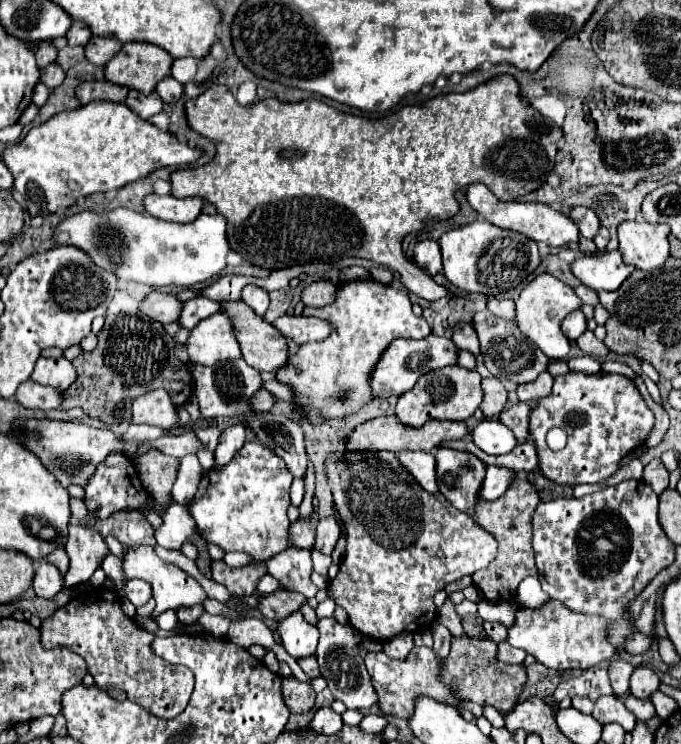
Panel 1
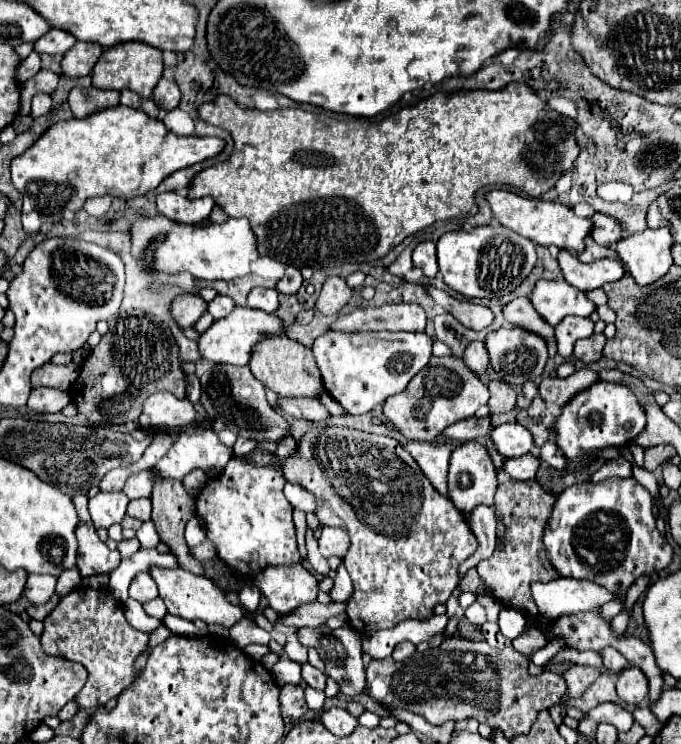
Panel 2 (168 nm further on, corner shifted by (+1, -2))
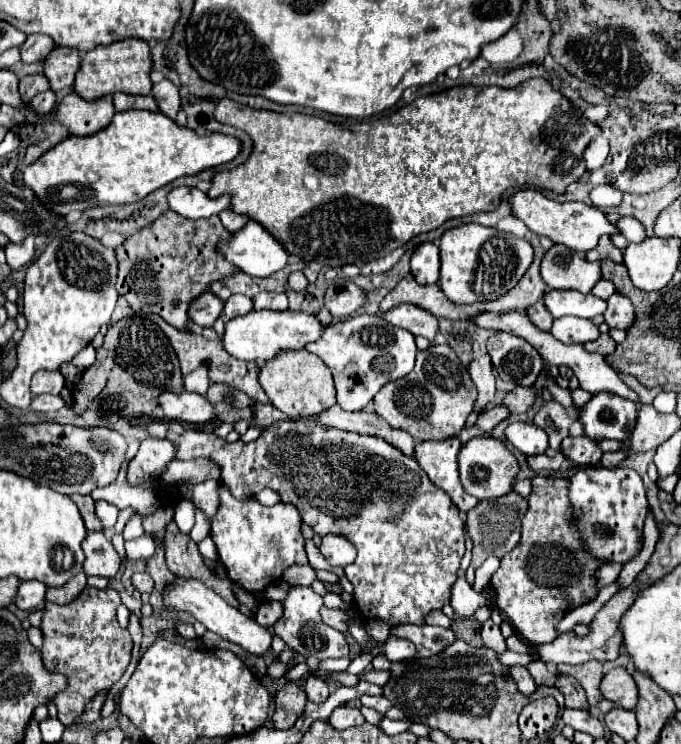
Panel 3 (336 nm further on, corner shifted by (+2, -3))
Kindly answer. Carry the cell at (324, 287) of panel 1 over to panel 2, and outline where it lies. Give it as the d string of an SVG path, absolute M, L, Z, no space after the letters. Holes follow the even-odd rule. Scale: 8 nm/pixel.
M328 277L318 295L316 309L324 315L338 315L340 309L348 303L350 295L352 295L352 289L344 283L342 277Z

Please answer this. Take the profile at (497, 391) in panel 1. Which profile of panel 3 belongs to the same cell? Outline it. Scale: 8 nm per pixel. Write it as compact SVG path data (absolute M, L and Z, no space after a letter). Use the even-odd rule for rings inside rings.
M521 386L521 388L515 388L513 392L507 392L503 398L503 404L511 410L511 414L523 414L535 404L535 398L537 398L537 390L533 386L531 388Z

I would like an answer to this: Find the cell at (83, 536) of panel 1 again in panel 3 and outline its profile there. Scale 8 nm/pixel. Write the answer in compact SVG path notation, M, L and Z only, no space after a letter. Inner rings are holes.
M89 532L83 542L83 552L85 552L83 570L87 576L113 578L119 572L121 558L103 532Z

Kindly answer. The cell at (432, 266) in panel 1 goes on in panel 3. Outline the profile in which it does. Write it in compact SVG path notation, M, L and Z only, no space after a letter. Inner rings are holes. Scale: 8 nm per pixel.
M423 242L411 256L411 274L419 284L435 284L439 280L439 248L433 242Z

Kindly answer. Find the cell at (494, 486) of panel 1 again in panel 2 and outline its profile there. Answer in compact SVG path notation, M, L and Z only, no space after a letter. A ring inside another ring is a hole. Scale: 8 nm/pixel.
M528 453L524 457L506 459L504 465L502 465L502 471L506 471L512 481L524 481L524 479L534 479L538 467L540 467L538 457L534 457L532 453Z

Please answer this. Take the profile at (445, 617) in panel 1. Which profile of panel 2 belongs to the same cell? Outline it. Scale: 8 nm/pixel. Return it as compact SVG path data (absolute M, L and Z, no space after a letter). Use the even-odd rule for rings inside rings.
M468 569L468 573L464 575L464 579L460 581L460 591L472 591L472 593L482 593L484 585L480 581L480 575L476 573L476 569Z

